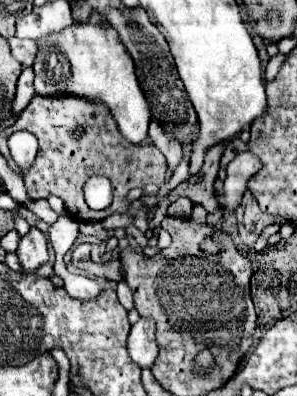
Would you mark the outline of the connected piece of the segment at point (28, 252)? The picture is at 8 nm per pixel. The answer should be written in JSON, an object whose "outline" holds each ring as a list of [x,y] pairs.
{"outline":[[[30,228],[28,234],[20,238],[20,246],[16,250],[22,268],[26,272],[36,270],[40,264],[48,262],[48,250],[46,250],[46,236],[38,228]]]}

